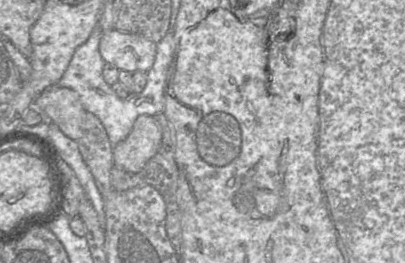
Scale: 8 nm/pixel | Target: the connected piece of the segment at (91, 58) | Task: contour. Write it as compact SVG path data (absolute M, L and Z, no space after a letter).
M96 27L87 41L75 50L68 68L56 86L70 88L79 95L85 110L99 118L114 147L128 136L138 116L148 115L154 117L156 114L163 113L165 107L164 88L167 69L174 51L174 35L172 29L170 29L166 36L157 43L154 64L146 72L147 83L145 88L138 94L132 93L128 98L122 99L116 95L103 78L103 69L106 62L99 52L102 34L103 30Z

